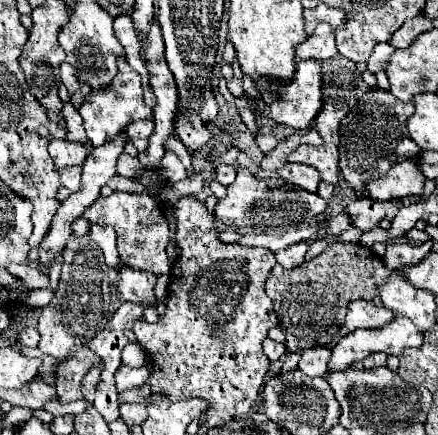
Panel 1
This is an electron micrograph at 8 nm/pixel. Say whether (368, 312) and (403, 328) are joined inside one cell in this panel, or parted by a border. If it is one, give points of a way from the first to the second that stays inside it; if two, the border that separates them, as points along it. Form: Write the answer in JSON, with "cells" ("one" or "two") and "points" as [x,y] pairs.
{"cells":"two","points":[[345,334],[353,333],[353,331],[356,331],[360,328],[374,329],[377,327],[383,327],[383,325],[388,325],[394,319],[395,315]]}

